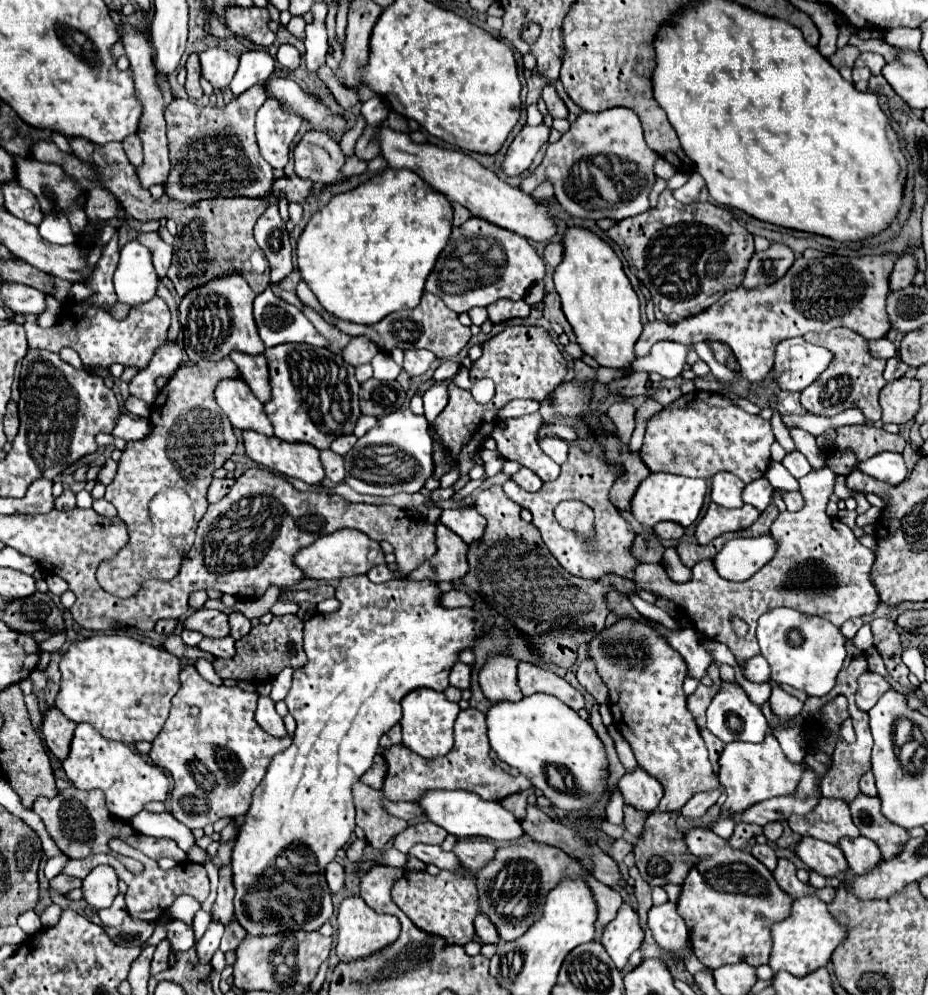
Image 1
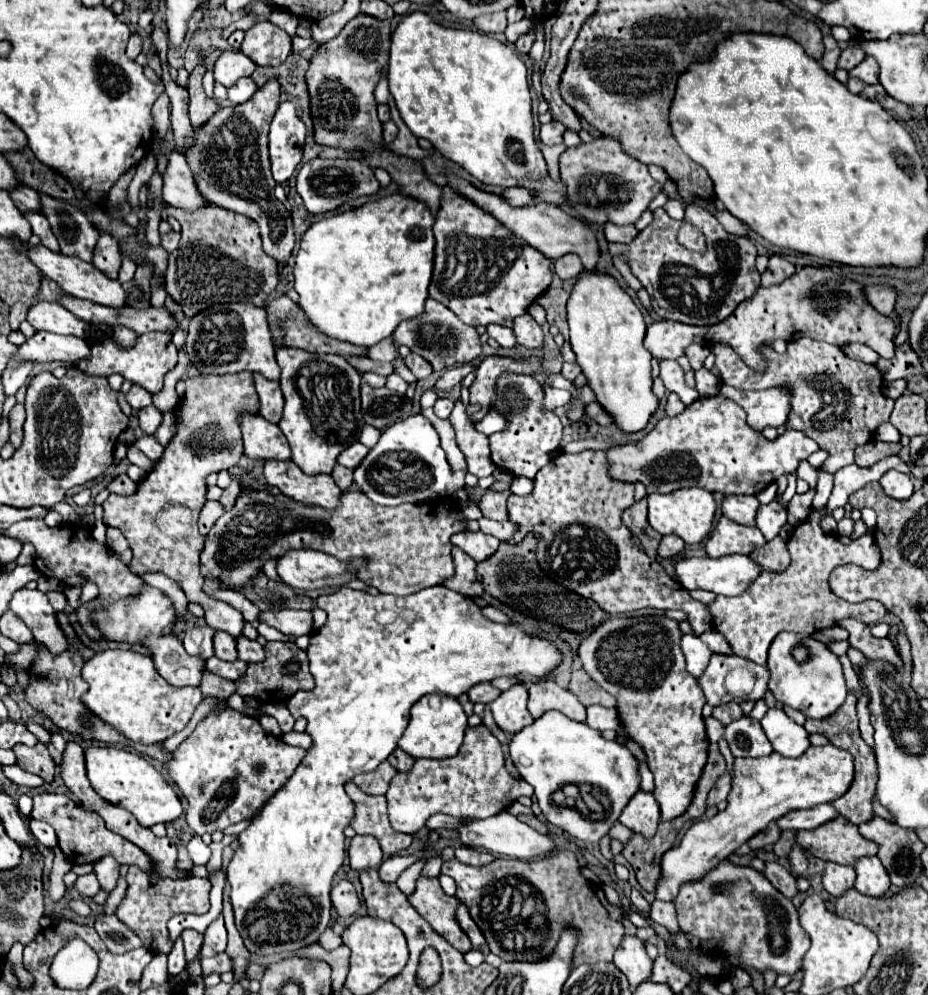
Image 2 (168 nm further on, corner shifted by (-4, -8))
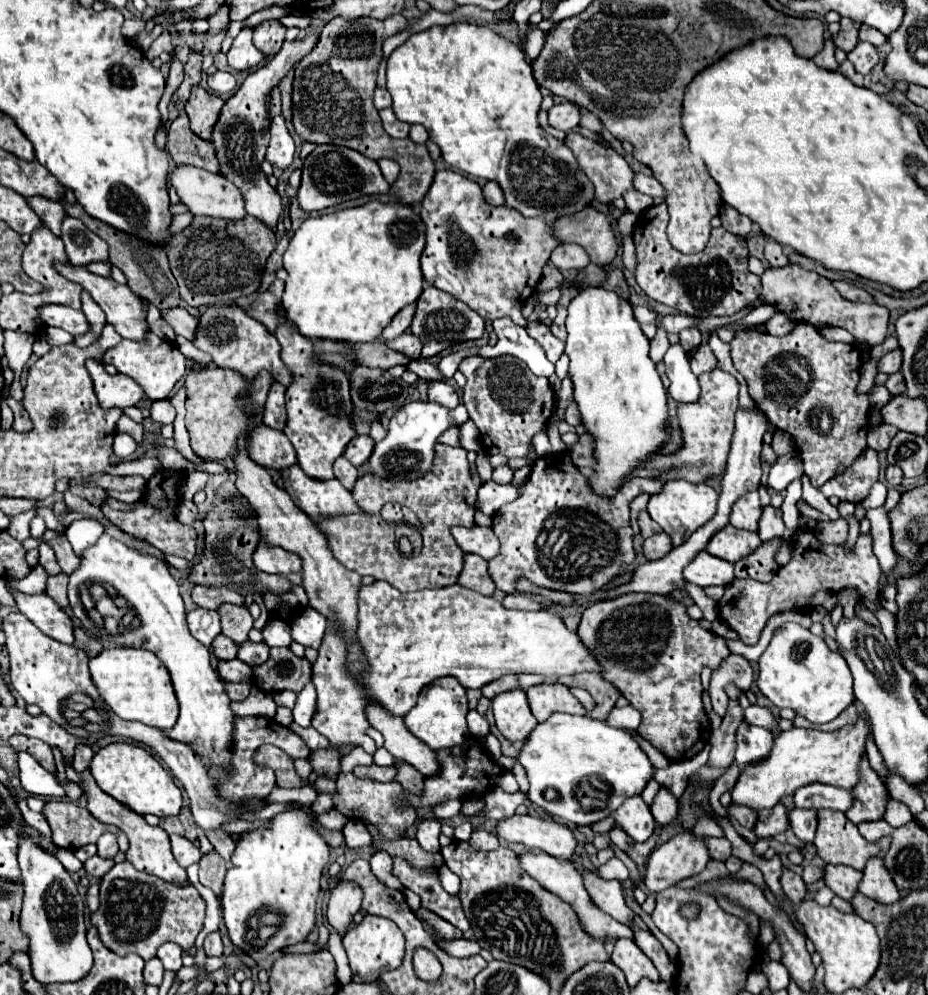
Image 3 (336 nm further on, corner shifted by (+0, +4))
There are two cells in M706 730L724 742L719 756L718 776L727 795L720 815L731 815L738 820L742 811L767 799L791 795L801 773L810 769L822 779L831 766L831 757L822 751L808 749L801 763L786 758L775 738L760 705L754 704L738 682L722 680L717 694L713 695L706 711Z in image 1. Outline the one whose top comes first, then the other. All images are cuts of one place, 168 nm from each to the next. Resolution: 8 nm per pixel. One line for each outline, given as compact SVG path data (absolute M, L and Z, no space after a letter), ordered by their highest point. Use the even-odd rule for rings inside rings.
M722 680L706 711L706 730L728 744L731 741L761 742L770 728L760 705L751 702L743 686Z
M767 731L761 742L731 741L724 744L718 763L719 781L724 786L723 790L727 795L720 815L731 815L738 820L738 815L753 804L778 796L791 795L804 769L814 771L818 779L822 779L826 770L831 766L832 760L822 751L808 749L801 763L794 763L786 758L773 731Z

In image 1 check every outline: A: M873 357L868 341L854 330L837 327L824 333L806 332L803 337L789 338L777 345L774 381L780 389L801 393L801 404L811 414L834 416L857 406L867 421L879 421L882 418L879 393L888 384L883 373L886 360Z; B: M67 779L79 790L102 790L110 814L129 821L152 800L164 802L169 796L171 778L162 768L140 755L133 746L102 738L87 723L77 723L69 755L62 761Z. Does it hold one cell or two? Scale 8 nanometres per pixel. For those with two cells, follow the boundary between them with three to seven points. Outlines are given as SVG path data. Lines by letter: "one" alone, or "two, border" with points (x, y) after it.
A: two, border (801, 337), (811, 343), (823, 345), (833, 356), (827, 368), (801, 392)
B: one

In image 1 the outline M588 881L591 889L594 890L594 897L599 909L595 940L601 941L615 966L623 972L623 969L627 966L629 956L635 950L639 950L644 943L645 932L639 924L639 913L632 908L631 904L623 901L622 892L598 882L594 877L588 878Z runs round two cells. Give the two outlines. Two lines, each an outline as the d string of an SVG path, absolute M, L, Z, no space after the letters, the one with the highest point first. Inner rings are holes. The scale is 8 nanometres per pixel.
M594 877L588 878L589 886L594 890L594 897L598 904L599 916L596 924L596 941L600 941L605 925L612 922L619 908L622 906L622 892L598 882Z
M623 902L616 917L605 925L601 944L619 970L627 966L629 956L644 943L645 932L639 924L639 913L631 904Z

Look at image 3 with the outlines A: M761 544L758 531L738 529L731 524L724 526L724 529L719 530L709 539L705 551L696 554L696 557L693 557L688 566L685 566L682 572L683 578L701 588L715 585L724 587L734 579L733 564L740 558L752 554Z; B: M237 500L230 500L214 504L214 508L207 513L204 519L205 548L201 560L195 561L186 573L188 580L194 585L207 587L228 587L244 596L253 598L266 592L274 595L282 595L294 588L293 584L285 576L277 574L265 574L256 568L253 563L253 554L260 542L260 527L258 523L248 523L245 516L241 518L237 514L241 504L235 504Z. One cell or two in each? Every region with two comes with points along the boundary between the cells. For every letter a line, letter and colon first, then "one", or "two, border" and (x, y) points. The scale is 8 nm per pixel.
A: two, border (705, 551), (719, 557), (733, 563)
B: one

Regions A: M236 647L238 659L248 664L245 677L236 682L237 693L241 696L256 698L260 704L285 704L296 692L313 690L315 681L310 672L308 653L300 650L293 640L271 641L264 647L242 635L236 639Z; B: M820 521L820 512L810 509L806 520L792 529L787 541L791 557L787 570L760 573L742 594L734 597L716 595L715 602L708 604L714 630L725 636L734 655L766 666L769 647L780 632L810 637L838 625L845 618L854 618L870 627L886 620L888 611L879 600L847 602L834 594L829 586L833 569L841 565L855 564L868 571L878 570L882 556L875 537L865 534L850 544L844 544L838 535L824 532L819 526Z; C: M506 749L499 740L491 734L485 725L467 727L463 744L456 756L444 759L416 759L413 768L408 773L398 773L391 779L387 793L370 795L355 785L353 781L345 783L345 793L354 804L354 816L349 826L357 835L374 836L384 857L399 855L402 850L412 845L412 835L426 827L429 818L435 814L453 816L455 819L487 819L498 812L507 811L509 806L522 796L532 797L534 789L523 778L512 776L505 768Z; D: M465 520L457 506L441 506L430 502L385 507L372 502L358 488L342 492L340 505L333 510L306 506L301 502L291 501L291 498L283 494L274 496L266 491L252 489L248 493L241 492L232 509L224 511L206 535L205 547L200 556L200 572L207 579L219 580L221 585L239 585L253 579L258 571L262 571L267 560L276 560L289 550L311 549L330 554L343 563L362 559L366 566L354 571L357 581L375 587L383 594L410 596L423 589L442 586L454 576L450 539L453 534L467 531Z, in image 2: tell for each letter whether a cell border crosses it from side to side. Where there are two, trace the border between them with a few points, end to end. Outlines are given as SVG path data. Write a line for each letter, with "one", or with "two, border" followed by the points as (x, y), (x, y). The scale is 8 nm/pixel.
A: two, border (264, 647), (264, 659), (248, 665)
B: one
C: two, border (384, 794), (389, 824), (397, 832), (409, 833), (411, 835)
D: one

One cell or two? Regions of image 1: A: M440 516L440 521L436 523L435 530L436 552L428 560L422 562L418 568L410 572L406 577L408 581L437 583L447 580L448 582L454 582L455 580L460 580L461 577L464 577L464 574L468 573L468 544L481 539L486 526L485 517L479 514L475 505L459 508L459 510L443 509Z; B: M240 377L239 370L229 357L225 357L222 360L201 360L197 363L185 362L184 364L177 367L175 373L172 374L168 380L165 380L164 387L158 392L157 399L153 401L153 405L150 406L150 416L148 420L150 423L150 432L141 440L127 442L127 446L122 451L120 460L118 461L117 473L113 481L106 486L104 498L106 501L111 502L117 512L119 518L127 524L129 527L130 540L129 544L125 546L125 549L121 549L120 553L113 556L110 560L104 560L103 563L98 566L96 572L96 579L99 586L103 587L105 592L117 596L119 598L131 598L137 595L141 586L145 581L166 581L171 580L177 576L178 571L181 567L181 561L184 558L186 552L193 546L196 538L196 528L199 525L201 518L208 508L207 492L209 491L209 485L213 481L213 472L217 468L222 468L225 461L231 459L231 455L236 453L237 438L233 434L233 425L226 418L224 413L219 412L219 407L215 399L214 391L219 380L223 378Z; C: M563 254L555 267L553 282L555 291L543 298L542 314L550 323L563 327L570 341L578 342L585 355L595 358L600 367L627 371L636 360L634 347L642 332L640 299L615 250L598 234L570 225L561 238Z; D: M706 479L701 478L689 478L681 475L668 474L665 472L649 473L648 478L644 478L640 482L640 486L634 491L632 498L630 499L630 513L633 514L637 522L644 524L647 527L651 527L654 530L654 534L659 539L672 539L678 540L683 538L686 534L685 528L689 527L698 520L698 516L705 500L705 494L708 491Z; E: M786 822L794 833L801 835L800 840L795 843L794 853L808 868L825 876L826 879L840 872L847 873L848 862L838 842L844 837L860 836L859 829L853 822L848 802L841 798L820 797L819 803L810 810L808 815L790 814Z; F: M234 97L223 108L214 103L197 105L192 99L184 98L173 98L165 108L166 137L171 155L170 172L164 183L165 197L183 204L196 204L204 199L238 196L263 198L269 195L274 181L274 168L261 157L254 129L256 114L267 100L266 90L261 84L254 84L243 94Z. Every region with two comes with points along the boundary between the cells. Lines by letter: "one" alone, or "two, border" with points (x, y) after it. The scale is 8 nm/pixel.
A: two, border (439, 522), (452, 529), (467, 545)
B: one
C: two, border (556, 290), (561, 309), (575, 334), (575, 339)
D: two, border (651, 527), (657, 521), (668, 519), (679, 523), (684, 528)
E: two, border (801, 837), (803, 835), (811, 835), (837, 845)
F: one

